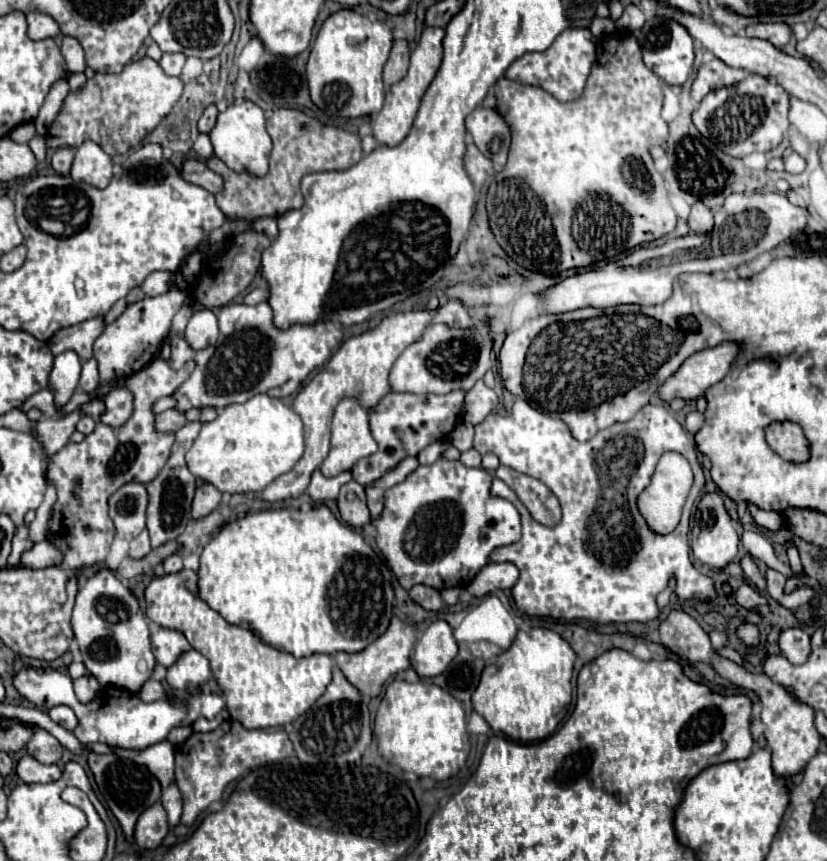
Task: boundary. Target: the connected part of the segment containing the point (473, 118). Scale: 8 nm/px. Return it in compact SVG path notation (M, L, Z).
M477 107L465 119L465 127L477 149L491 161L505 165L511 145L511 129L497 109Z

